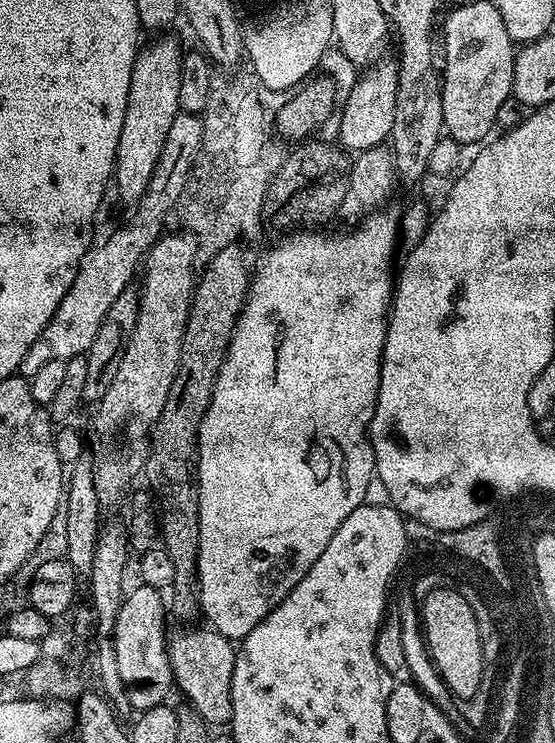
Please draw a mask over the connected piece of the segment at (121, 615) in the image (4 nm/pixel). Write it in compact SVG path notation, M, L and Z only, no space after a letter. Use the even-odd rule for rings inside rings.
M140 584L136 589L125 595L124 601L120 603L116 629L112 632L112 645L114 654L118 658L118 674L122 674L124 689L128 695L129 709L137 713L150 710L154 706L165 703L169 698L168 691L173 691L174 681L172 679L172 667L168 662L168 641L169 637L164 636L164 612L166 616L166 600L164 600L157 589Z

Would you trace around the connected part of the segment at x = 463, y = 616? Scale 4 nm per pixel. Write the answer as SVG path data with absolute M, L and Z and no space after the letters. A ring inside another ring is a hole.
M436 592L436 596L426 597L428 608L424 608L424 620L428 620L428 640L432 640L432 652L436 652L436 661L444 676L448 676L448 684L456 688L456 692L476 692L476 680L480 680L480 671L484 668L482 642L474 637L474 626L470 614L467 614L468 604L460 600L460 596L452 596L452 592Z

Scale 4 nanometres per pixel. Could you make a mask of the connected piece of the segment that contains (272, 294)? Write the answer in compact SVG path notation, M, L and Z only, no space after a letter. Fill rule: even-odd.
M377 210L365 216L355 225L352 236L319 236L316 230L296 230L285 235L284 240L264 261L260 269L255 269L251 277L248 294L244 298L244 308L238 313L232 337L228 343L228 353L218 370L216 385L210 398L210 406L200 423L196 435L196 481L200 483L200 541L196 555L196 591L200 597L200 611L203 619L213 632L222 634L227 640L239 642L250 630L314 566L318 554L326 550L326 542L334 538L334 530L354 514L359 503L366 496L366 486L370 486L373 473L374 454L368 440L369 424L374 418L378 386L380 385L380 363L386 342L388 313L394 295L394 264L392 255L396 252L398 240L397 213Z

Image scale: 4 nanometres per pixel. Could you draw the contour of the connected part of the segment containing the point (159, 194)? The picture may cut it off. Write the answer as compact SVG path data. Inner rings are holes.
M180 111L170 125L170 134L166 134L166 146L162 146L158 166L154 168L154 178L150 178L150 186L146 186L143 200L135 205L133 212L136 213L129 218L125 228L110 233L101 244L99 241L89 248L78 266L70 290L62 298L58 310L54 310L54 318L46 322L46 330L38 334L34 346L30 346L30 350L26 352L26 358L20 363L19 375L30 378L50 362L83 356L90 350L94 338L98 338L102 318L106 318L110 306L114 306L117 301L118 294L122 294L122 290L133 283L132 275L135 272L137 275L148 251L165 231L164 223L175 213L176 203L178 198L182 198L182 190L192 173L192 166L200 154L203 141L203 119L197 113Z

